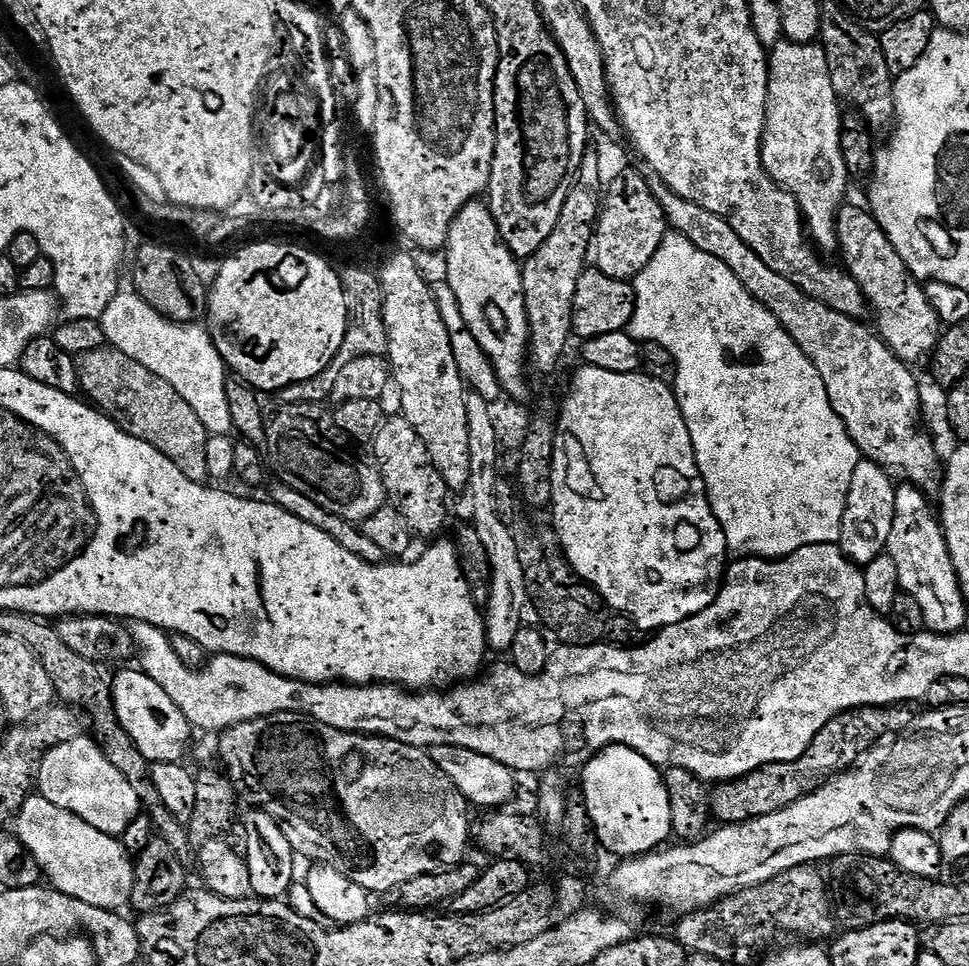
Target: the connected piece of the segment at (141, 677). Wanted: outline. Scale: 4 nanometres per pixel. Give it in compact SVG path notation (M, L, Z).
M133 667L134 669L127 668L120 670L125 670L125 672L118 673L116 680L111 681L112 701L116 707L118 722L124 727L126 734L130 734L130 738L134 738L136 748L142 750L144 757L152 764L181 763L185 759L183 756L187 754L188 747L192 744L192 735L194 735L194 729L188 723L186 714L182 714L182 710L178 710L178 706L174 706L170 694L166 694L166 690L162 690L162 686L158 686L158 682L154 682L154 678L150 678L143 670L137 670L135 667Z

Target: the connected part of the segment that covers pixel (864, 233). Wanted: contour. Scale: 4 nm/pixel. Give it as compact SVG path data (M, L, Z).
M851 202L845 203L836 213L836 237L840 243L839 255L844 255L843 267L852 275L854 282L858 282L860 293L870 305L871 311L872 308L876 311L877 325L875 324L875 327L878 329L880 339L902 361L913 362L912 360L920 360L923 356L924 359L931 357L942 331L938 314L934 310L934 306L928 304L924 293L924 284L915 280L906 264L902 262L902 258L898 258L898 252L894 250L894 246L890 246L890 240L878 226L871 211L864 206L859 208L858 205L851 204Z

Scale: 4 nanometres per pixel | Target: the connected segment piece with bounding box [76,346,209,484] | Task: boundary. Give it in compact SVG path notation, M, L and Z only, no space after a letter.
M111 346L90 350L90 354L82 354L78 360L78 388L85 392L83 395L99 411L115 418L117 426L123 432L137 436L142 442L150 442L150 446L169 456L182 470L182 474L190 478L190 482L204 484L208 480L208 431L206 426L202 426L202 422L198 422L198 414L190 410L182 394L178 394L178 390L174 390L170 382L158 378L158 374L146 370L142 362Z

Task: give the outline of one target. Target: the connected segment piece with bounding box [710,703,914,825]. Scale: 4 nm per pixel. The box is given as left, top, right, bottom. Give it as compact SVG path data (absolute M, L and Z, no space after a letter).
M907 703L903 704L882 704L875 708L851 708L849 712L844 712L840 716L835 716L826 726L822 726L820 733L814 738L814 742L802 754L802 758L790 762L789 764L770 764L767 768L760 768L757 772L746 774L737 780L725 780L717 783L711 789L712 815L721 825L745 824L747 820L753 820L766 814L774 814L794 802L798 802L804 796L810 795L814 790L818 790L827 784L833 776L856 767L861 756L866 755L873 746L879 744L881 740L889 739L897 732L906 730L911 726L914 719L914 712L911 712Z

